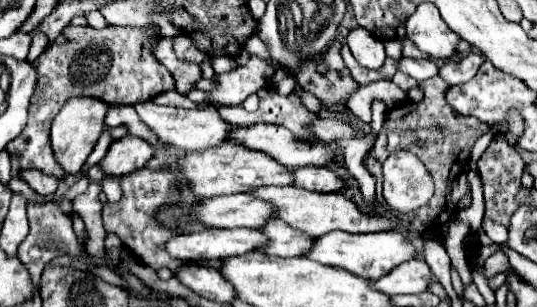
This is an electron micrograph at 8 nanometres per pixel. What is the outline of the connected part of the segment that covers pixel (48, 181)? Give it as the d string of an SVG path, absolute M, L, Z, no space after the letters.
M20 171L20 179L26 181L38 195L52 197L58 189L58 181L52 175L42 175L42 171Z

